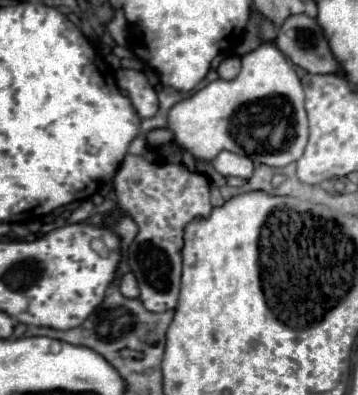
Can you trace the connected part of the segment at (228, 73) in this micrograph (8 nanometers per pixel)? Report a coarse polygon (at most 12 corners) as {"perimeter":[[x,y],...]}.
{"perimeter":[[228,57],[218,67],[222,79],[234,79],[240,57]]}

